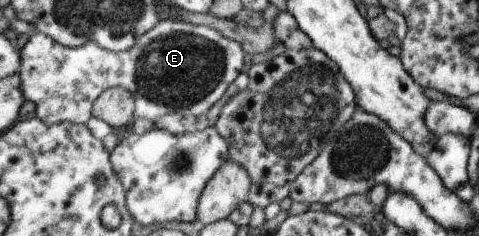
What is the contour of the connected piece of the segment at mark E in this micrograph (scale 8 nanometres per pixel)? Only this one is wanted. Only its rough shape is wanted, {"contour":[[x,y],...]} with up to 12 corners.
{"contour":[[157,22],[123,52],[42,32],[19,76],[49,126],[113,87],[133,118],[197,117],[247,67],[213,28]]}

